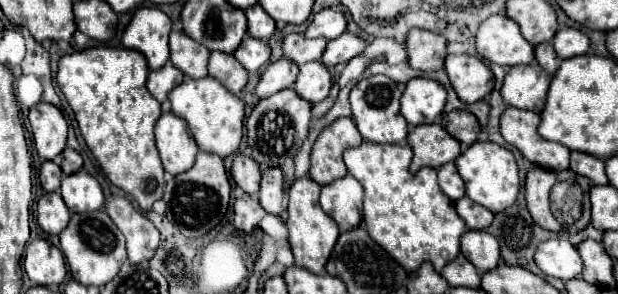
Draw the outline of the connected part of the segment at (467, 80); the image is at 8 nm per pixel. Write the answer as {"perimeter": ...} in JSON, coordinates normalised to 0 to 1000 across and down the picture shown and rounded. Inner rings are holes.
{"perimeter":[[[725,184],[718,204],[718,238],[741,333],[754,354],[783,340],[799,299],[799,252],[770,190]]]}

